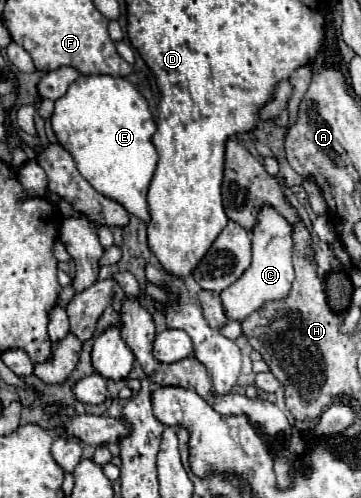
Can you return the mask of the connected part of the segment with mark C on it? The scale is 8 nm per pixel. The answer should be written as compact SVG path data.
M263 207L259 211L259 223L251 231L251 241L253 241L253 261L249 269L221 293L225 315L233 321L247 319L265 301L287 297L291 283L295 279L291 263L291 251L293 251L291 225L273 207Z

